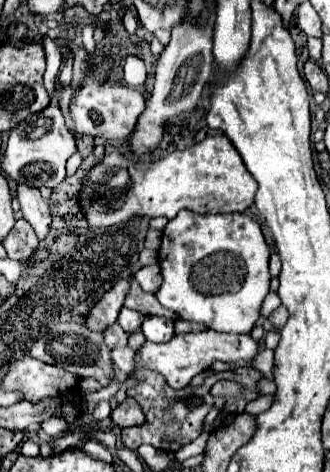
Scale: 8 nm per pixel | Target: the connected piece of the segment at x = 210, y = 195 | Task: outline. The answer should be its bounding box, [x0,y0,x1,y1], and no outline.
[80,135,256,227]

